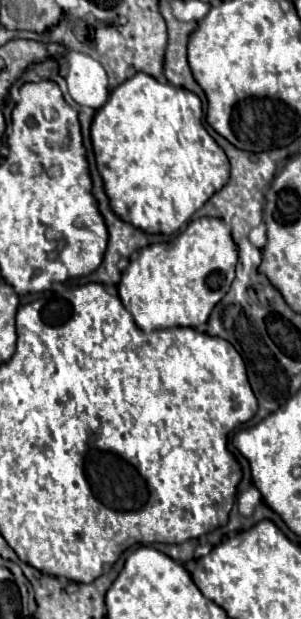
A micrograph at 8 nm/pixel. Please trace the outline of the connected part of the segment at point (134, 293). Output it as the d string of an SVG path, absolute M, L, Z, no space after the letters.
M199 217L193 219L183 233L179 233L171 241L161 241L147 245L137 251L137 257L129 261L127 269L121 275L119 281L119 299L123 301L125 309L133 315L135 323L143 331L155 331L155 329L167 329L167 327L193 327L203 329L209 313L213 307L225 297L229 291L233 279L235 279L235 267L237 267L237 245L231 237L231 229L217 217Z

